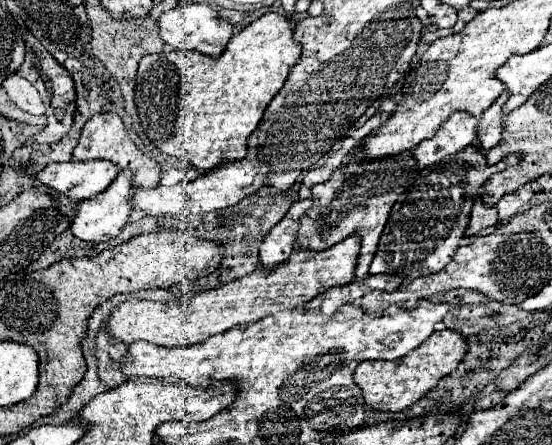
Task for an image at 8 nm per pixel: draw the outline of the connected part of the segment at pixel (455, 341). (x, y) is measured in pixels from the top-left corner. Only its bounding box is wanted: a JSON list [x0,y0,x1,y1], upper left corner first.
[355,331,467,411]

